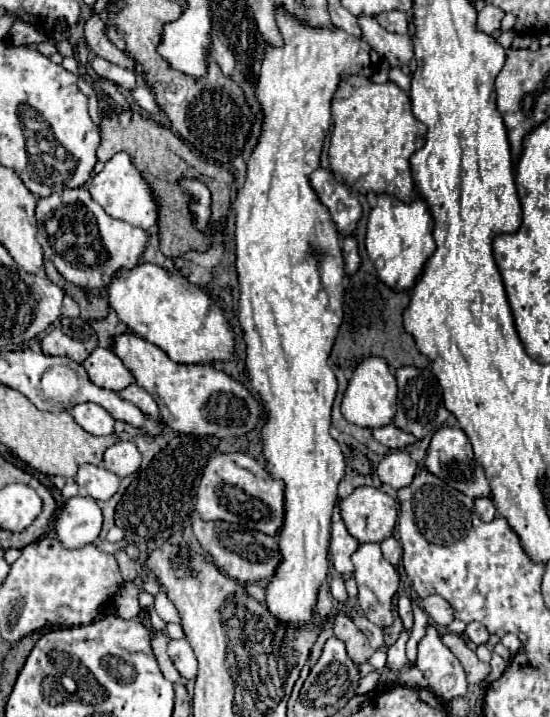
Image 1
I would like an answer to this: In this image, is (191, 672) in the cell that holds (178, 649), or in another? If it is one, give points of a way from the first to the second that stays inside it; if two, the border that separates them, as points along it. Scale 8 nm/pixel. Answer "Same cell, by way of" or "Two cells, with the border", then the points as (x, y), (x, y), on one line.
Same cell, by way of (186, 659)

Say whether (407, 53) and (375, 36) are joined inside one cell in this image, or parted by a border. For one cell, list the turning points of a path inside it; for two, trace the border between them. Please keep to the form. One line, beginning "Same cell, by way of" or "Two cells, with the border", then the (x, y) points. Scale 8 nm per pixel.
Same cell, by way of (389, 45)

